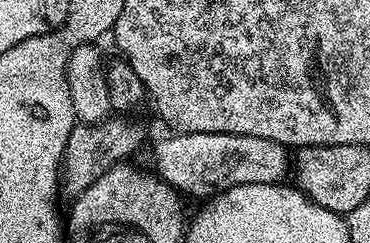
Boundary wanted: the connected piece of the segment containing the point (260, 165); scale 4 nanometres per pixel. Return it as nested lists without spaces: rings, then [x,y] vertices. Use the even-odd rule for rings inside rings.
[[[189,132],[171,134],[155,148],[155,170],[167,184],[173,185],[182,195],[208,195],[214,190],[226,190],[235,185],[282,183],[290,175],[292,159],[288,147],[273,139],[260,138],[257,135],[225,134],[224,132]]]

